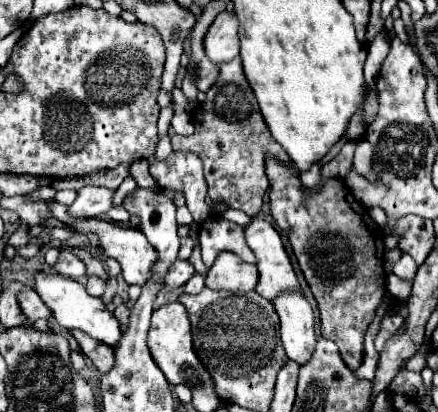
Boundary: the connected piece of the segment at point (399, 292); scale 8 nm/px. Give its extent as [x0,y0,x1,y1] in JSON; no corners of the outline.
[387,277,413,301]

